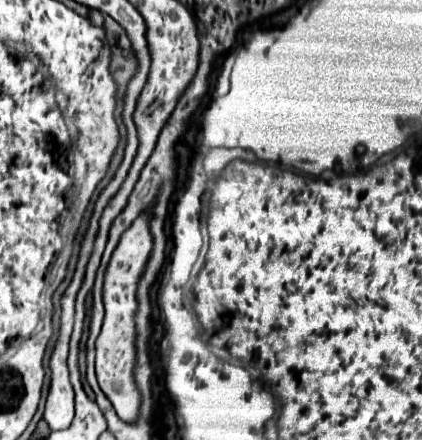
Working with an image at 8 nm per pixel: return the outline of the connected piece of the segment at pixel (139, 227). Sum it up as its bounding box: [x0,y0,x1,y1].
[96,217,152,421]

